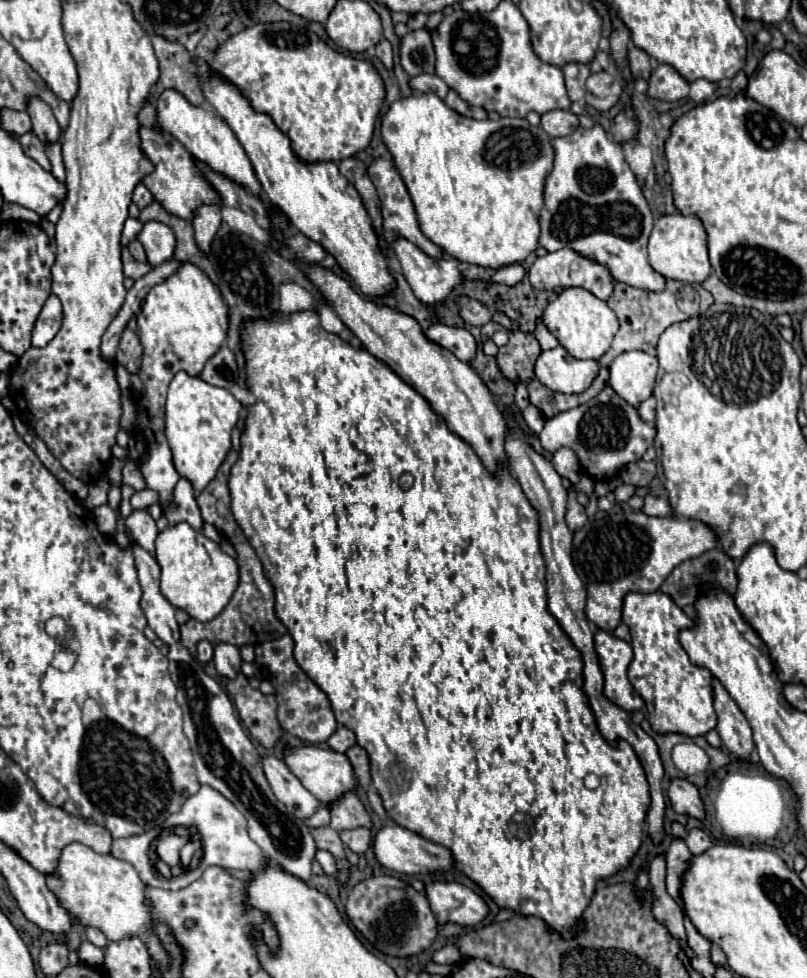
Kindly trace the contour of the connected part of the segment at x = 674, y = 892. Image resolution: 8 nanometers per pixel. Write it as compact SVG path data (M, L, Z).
M679 837L671 839L667 849L667 891L679 903L679 877L687 869L687 859L691 859L691 851L687 849L685 841Z

